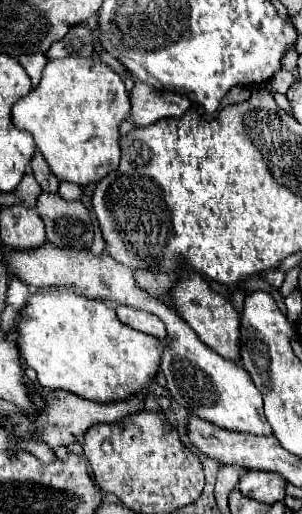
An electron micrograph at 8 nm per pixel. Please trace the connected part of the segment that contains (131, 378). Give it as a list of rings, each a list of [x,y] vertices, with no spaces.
[[[65,290],[33,292],[19,314],[17,332],[19,354],[25,364],[37,372],[37,382],[43,388],[67,390],[95,402],[125,400],[133,394],[133,390],[145,388],[155,378],[161,362],[161,350],[165,348],[165,340],[157,342],[147,334],[139,334],[137,330],[119,322],[115,310],[109,308],[105,302],[81,298],[81,294],[69,294]]]

